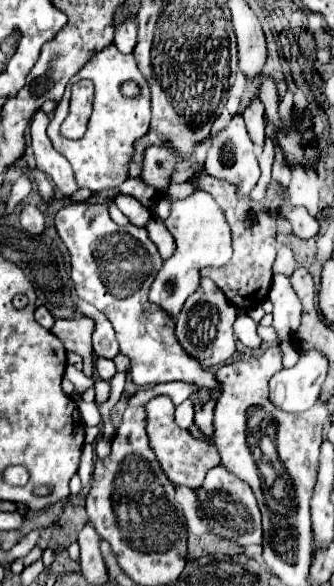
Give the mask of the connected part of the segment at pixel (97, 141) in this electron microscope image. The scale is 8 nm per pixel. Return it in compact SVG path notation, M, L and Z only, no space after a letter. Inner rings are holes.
M115 45L105 47L101 53L93 55L85 67L70 79L63 94L63 99L59 101L55 115L50 120L47 127L47 135L53 141L53 147L67 157L67 161L73 165L75 171L75 181L79 187L87 187L93 193L105 191L105 189L115 189L127 179L129 171L129 157L133 155L133 141L143 137L149 129L149 119L151 119L151 93L149 93L149 83L141 75L137 61L133 55L123 55L117 51ZM81 79L91 79L95 85L95 101L93 101L93 113L87 125L87 133L83 139L77 143L63 143L60 134L60 126L69 113L69 103L71 98L71 85L81 81ZM133 79L141 85L141 97L129 99L123 97L119 87L123 81Z

